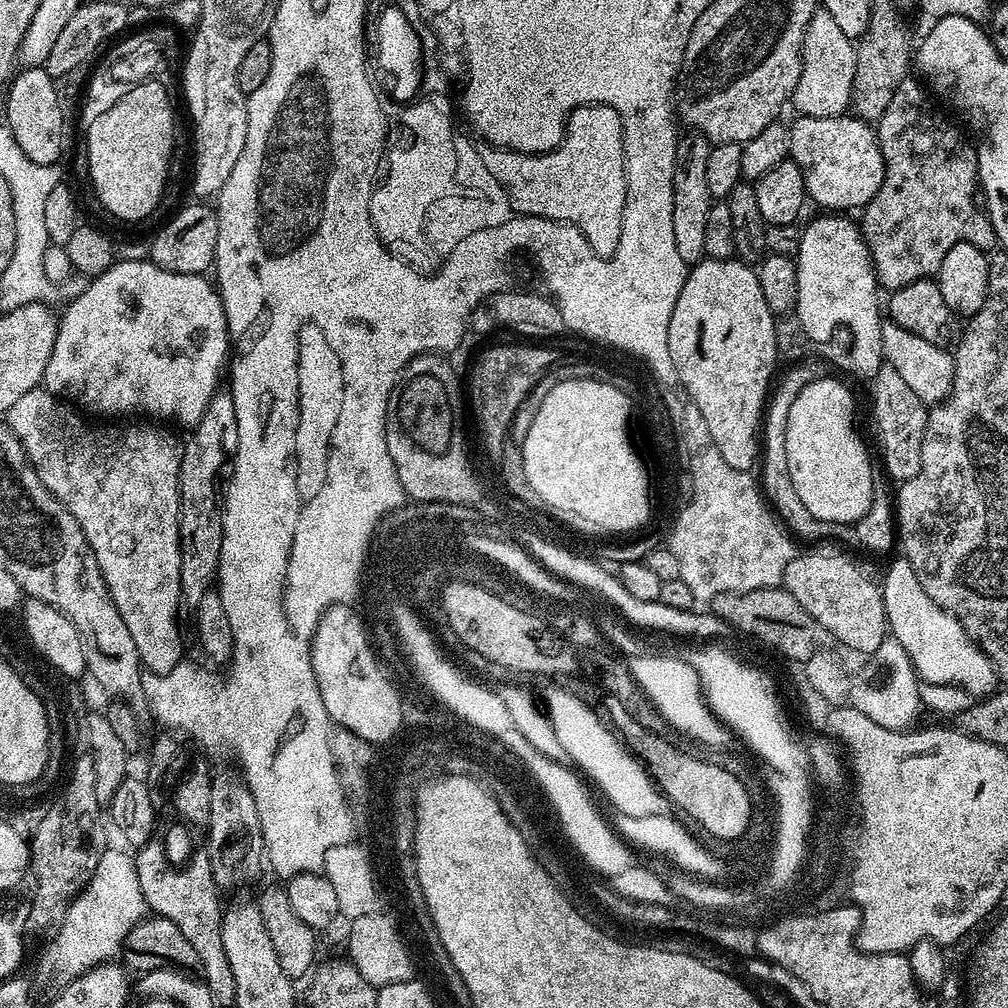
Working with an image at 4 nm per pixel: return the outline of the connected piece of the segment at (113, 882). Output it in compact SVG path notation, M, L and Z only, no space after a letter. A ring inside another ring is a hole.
M116 848L101 851L80 895L68 907L60 931L51 937L49 970L69 981L98 964L109 963L121 955L126 934L145 916L146 905L138 898L133 857L123 856Z

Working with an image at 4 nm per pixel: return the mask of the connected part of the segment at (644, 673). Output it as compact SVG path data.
M645 652L639 657L631 657L628 662L629 675L639 685L641 691L658 708L661 716L669 727L689 734L689 739L721 750L731 749L736 742L735 733L725 727L708 707L697 672L690 667L685 659L672 656L660 656Z

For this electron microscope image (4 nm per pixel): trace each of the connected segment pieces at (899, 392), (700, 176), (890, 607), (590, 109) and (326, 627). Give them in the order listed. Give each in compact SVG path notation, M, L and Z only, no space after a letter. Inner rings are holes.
M885 362L881 368L875 369L874 375L876 377L872 380L872 420L876 423L876 440L880 443L880 456L884 459L885 470L883 469L883 471L889 481L903 482L914 478L914 474L918 474L920 469L922 438L928 421L928 412L926 405L918 398L918 394L914 394L914 390L910 390L910 386L906 386L902 374L898 374L898 370L894 370L892 364Z
M692 130L689 136L681 135L676 141L676 165L673 178L673 226L675 245L679 257L683 258L688 266L699 264L705 259L706 250L706 214L710 214L714 197L710 194L710 186L706 186L706 158L710 158L712 144L701 133Z
M897 558L889 566L884 584L882 580L882 591L891 639L902 642L921 681L955 684L969 692L973 698L988 697L997 691L996 667L966 634L966 630L962 630L959 622L949 612L942 610L942 606L935 604L926 590L922 590L908 560Z
M587 104L576 108L568 115L568 123L564 126L564 141L548 152L533 154L528 160L522 160L522 152L518 158L518 150L506 149L503 153L491 153L485 156L488 168L512 188L512 198L517 207L525 211L540 208L540 202L532 202L528 196L536 196L542 190L542 184L548 182L548 212L542 218L560 220L564 224L573 224L588 239L592 251L598 256L611 258L614 256L623 226L623 207L627 196L627 166L624 164L623 126L618 110L605 104Z
M331 604L320 616L316 633L312 635L312 669L318 682L318 690L322 694L322 702L328 711L329 721L333 725L352 731L358 738L367 740L373 746L382 746L385 736L396 729L399 708L396 699L392 697L392 688L384 684L384 676L380 676L380 672L376 672L375 664L372 664L356 618L352 612L344 610L344 604Z

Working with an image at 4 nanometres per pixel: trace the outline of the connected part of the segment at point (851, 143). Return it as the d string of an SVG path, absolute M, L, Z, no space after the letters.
M845 114L842 116L835 116L834 118L814 118L813 116L795 117L796 121L791 121L788 133L790 134L790 158L802 170L802 178L804 185L808 191L807 199L812 200L816 204L821 204L821 209L824 210L852 210L848 208L856 208L856 210L863 209L864 205L868 204L874 198L874 194L878 194L878 190L884 181L884 154L880 149L880 139L876 136L875 127L869 121L860 119L855 114Z

